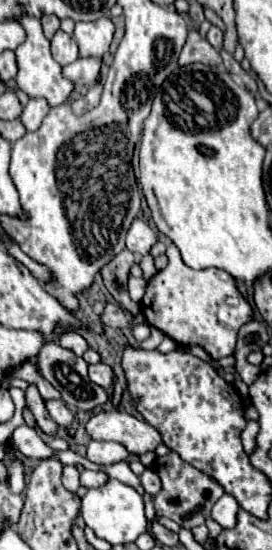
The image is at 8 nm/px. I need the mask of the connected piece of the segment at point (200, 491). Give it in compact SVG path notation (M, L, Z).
M170 452L168 456L156 458L152 468L158 472L158 476L162 480L162 490L154 496L156 516L170 518L176 524L180 524L182 528L190 530L194 526L204 524L204 520L210 516L210 510L212 510L214 502L224 494L222 486L216 480L206 476L198 468L190 466L188 462L184 462L176 452Z

